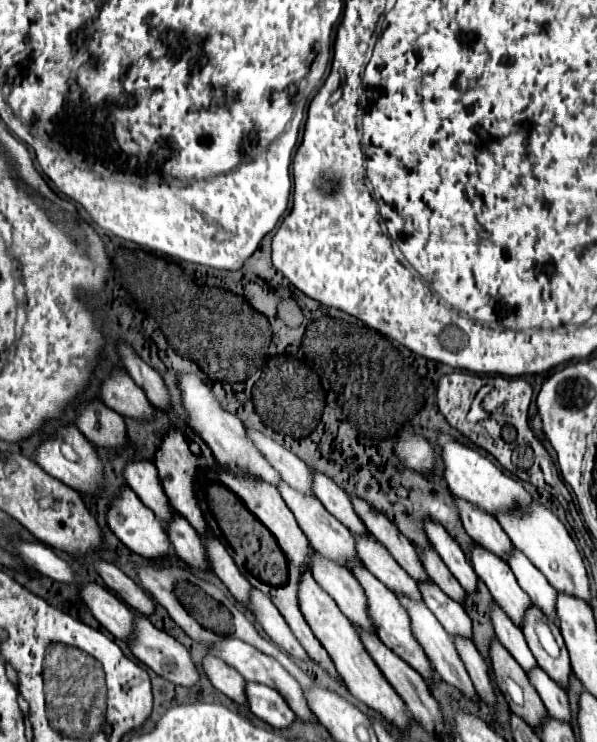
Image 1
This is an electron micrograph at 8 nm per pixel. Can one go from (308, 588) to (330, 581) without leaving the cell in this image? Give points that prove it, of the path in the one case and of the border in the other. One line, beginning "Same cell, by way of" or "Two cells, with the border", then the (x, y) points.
Two cells, with the border (309, 570), (311, 570), (316, 583), (334, 599), (340, 611), (354, 625)

